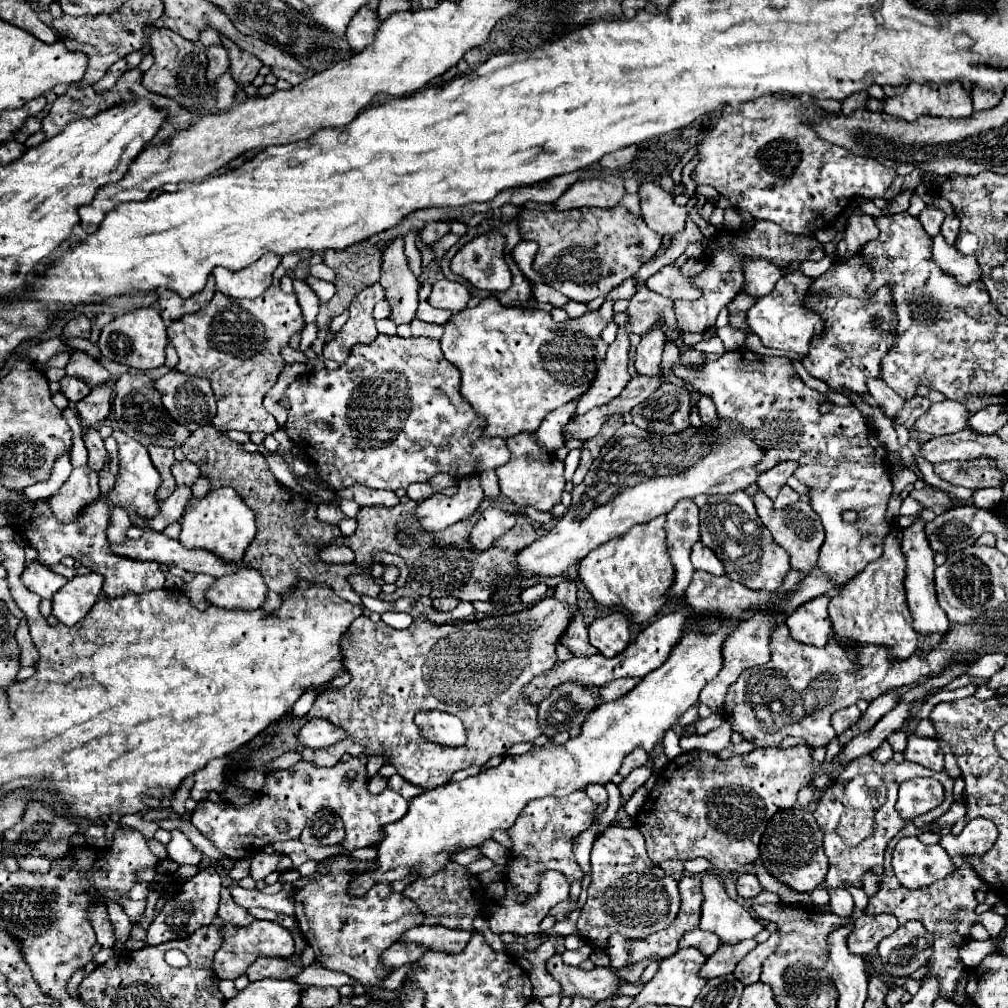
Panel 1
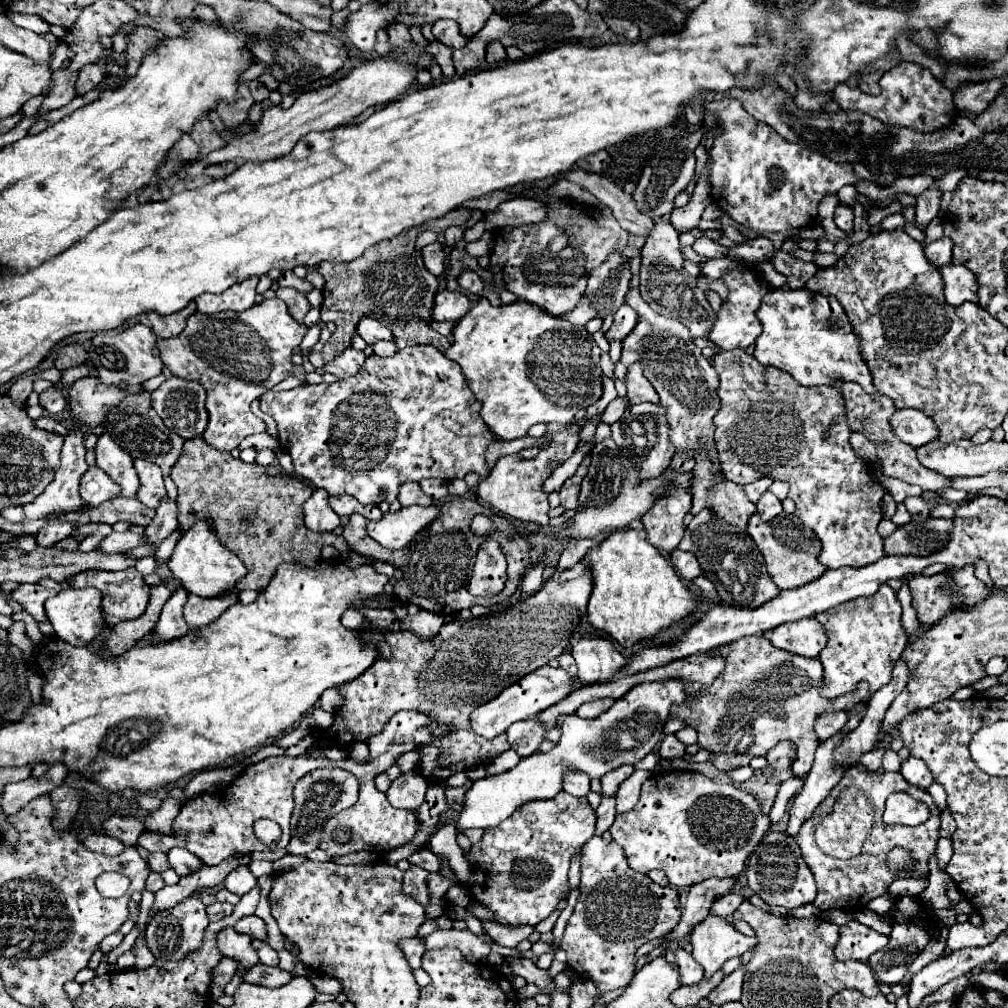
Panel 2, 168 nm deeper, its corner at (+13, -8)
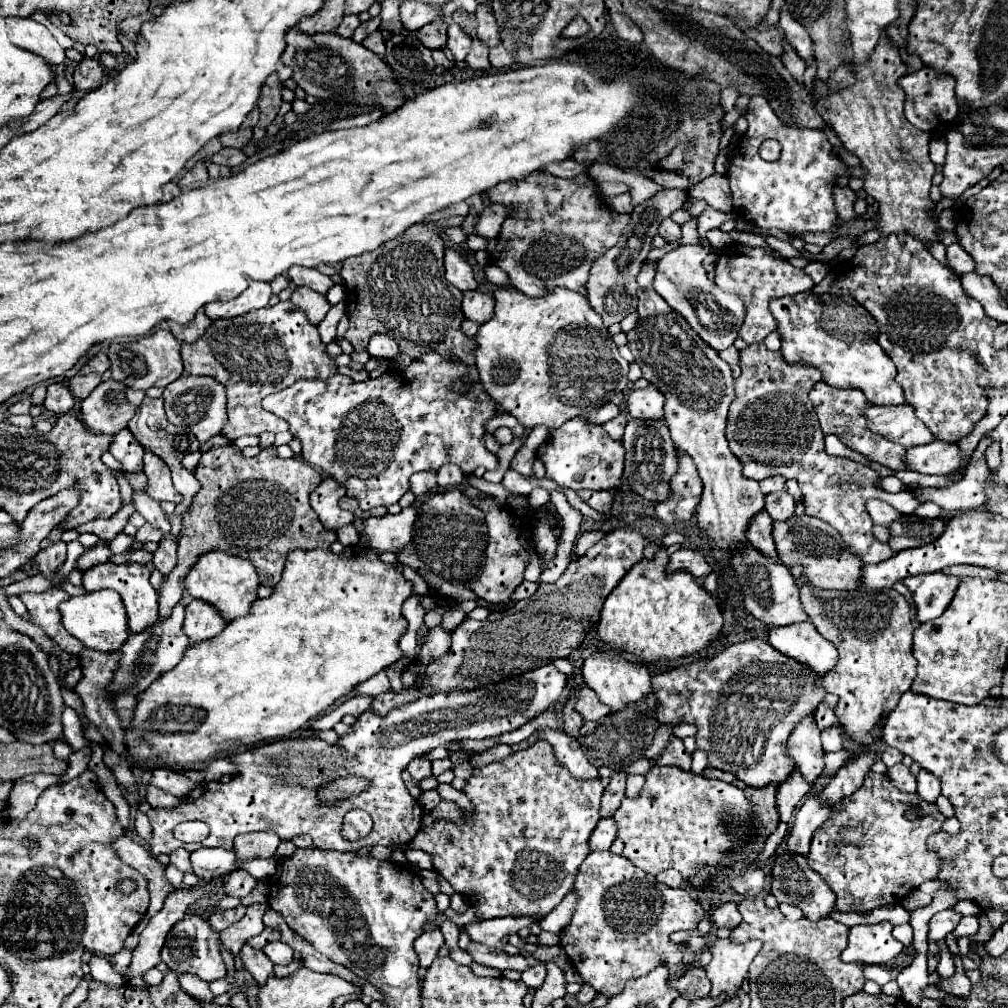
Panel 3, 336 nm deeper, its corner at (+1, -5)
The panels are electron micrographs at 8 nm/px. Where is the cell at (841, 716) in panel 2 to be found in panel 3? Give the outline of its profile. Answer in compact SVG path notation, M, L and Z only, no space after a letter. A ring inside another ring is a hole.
M826 694L826 698L822 700L822 704L816 710L816 724L820 730L832 728L832 726L842 726L836 718L836 704L838 698L834 698L834 694Z

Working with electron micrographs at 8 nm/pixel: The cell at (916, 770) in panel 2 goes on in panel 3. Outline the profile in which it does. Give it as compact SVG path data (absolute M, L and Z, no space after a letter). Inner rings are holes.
M920 770L918 774L918 796L926 802L934 802L940 796L940 782L934 774L930 774L928 770Z

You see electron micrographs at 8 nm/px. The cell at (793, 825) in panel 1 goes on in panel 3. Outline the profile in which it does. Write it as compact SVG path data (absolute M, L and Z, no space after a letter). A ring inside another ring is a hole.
M788 854L788 858L774 858L772 894L776 896L778 902L798 906L804 912L804 916L810 920L818 920L822 916L828 916L832 912L834 900L836 900L834 892L826 884L826 880L810 868L808 856L802 856L802 854Z

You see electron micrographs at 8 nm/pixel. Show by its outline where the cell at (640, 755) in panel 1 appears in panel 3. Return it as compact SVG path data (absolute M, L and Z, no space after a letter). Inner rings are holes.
M626 772L612 774L610 784L606 786L604 796L602 796L602 818L612 816L618 810L622 798L624 798L624 790L626 790L626 778L628 778Z

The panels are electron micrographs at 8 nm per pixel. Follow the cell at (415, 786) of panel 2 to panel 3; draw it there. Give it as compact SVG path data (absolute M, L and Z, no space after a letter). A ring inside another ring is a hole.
M414 758L414 762L410 762L410 766L406 768L412 776L412 780L416 782L416 786L420 788L420 782L424 778L430 778L432 776L432 770L430 770L430 760L428 758Z

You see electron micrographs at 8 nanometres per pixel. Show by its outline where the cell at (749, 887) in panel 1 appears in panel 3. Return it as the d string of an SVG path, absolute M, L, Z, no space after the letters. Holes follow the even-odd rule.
M726 902L726 904L720 904L714 914L714 924L716 926L738 926L742 922L742 916L738 912L738 904L736 902Z

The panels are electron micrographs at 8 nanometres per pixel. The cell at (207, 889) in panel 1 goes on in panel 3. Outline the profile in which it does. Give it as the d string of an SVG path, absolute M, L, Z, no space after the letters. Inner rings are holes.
M190 914L184 920L176 922L172 926L172 930L168 932L164 948L162 948L162 960L168 964L168 968L178 970L180 974L192 972L192 974L200 976L202 980L212 982L212 980L226 976L226 964L220 956L218 944L220 944L220 932L214 930L208 920Z

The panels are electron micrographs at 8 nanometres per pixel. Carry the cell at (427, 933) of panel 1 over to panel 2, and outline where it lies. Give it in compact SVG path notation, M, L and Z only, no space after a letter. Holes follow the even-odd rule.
M448 929L448 931L434 931L432 935L424 937L426 941L426 949L442 949L442 947L456 947L470 963L486 963L486 957L490 953L490 947L494 943L494 939L490 939L486 933L482 935L474 935L468 929L456 931L456 929Z

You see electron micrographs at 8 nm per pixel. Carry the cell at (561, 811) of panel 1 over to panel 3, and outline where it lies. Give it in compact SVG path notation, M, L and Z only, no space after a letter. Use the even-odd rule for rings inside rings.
M538 740L526 750L516 750L502 762L476 768L462 792L476 806L476 814L472 818L466 816L462 828L448 822L436 822L432 828L422 828L408 846L432 854L434 870L476 908L480 920L528 916L540 922L572 890L578 868L586 854L590 854L588 840L600 820L604 786L600 780L578 782L576 778L570 778L570 772L554 762L552 746Z

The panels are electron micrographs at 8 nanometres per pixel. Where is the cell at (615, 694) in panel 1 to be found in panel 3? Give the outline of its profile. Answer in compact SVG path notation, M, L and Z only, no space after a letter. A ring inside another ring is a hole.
M590 688L580 690L574 708L576 708L576 712L582 714L584 720L600 720L600 718L604 718L606 714L610 714L610 708L604 706L604 704L598 700L598 696L594 694L594 690L590 690Z

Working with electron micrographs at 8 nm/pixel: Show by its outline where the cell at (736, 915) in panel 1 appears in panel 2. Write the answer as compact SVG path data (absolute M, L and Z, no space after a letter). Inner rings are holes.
M706 917L690 933L692 957L702 965L704 979L710 979L728 959L742 957L756 941L730 927L722 917Z

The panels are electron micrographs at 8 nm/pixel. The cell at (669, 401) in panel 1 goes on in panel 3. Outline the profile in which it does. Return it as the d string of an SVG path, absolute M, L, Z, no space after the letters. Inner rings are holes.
M630 420L622 438L626 450L624 476L628 486L646 502L662 502L670 496L670 480L678 470L678 450L670 438L666 420Z

